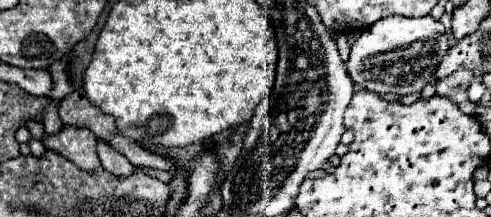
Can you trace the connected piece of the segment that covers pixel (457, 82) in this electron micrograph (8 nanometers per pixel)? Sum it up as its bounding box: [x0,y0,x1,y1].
[435,70,475,114]

